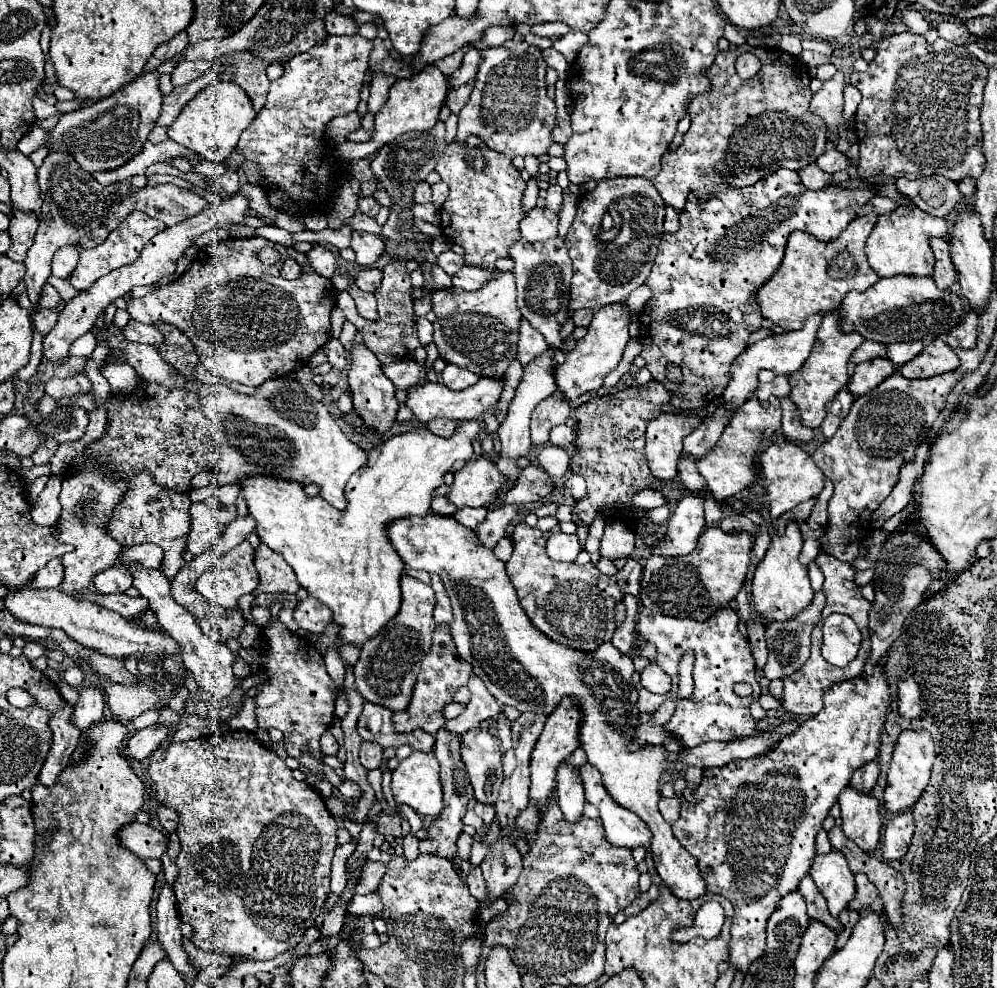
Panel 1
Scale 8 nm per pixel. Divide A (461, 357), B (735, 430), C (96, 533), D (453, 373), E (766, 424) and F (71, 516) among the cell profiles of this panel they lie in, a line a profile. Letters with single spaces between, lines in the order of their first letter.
A
B E
C F
D

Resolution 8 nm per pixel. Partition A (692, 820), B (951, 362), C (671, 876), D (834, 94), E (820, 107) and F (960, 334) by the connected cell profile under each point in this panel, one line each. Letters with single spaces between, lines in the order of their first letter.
A
B
C
D E
F

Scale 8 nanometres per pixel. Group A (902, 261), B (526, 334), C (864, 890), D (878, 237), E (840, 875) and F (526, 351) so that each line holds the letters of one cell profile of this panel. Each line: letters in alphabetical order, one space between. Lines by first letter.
A D
B F
C
E

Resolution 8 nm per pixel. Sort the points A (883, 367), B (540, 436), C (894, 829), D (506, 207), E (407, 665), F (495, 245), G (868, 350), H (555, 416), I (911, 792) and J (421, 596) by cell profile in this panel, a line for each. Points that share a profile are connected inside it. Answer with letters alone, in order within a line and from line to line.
A
B H
C
D F
E J
G
I

